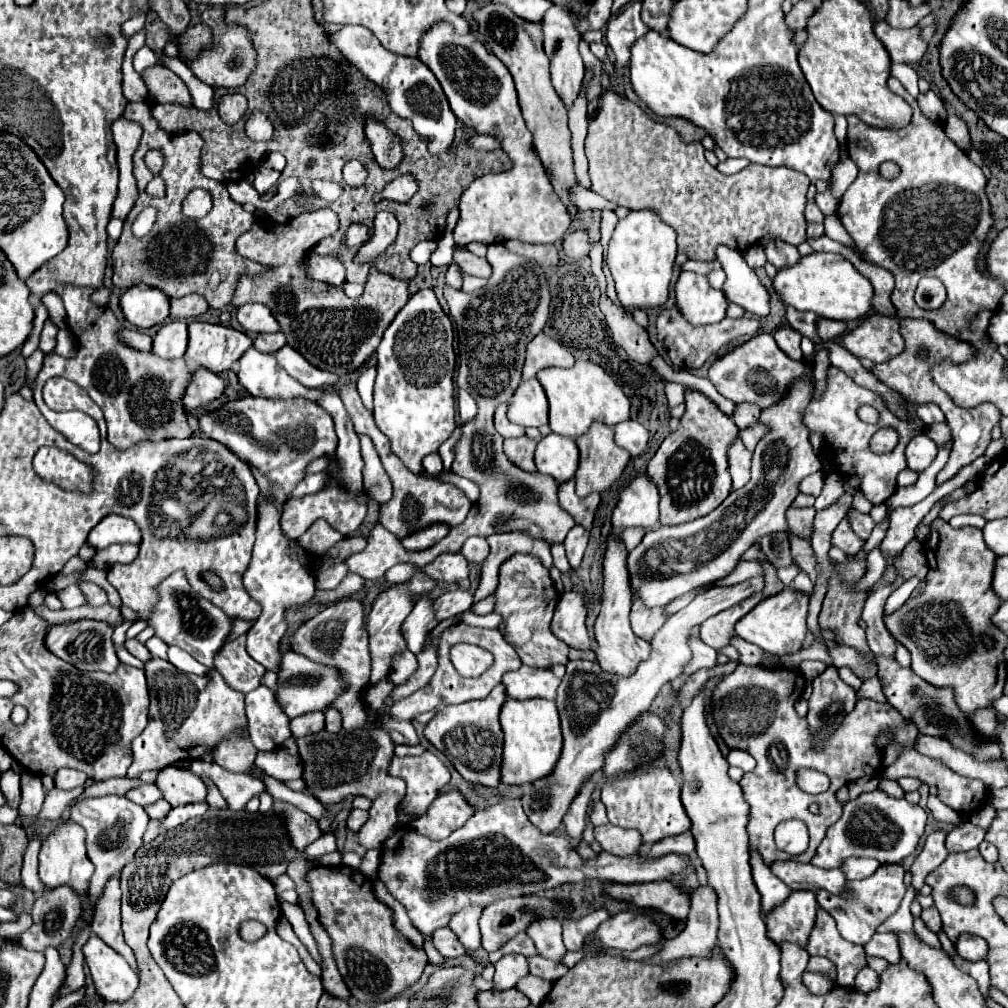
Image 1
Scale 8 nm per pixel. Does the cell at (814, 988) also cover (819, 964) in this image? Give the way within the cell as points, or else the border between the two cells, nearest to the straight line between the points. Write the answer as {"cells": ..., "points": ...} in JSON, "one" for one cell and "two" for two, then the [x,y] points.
{"cells":"two","points":[[806,971],[822,974],[823,976],[828,977],[828,979],[832,982],[833,985]]}

